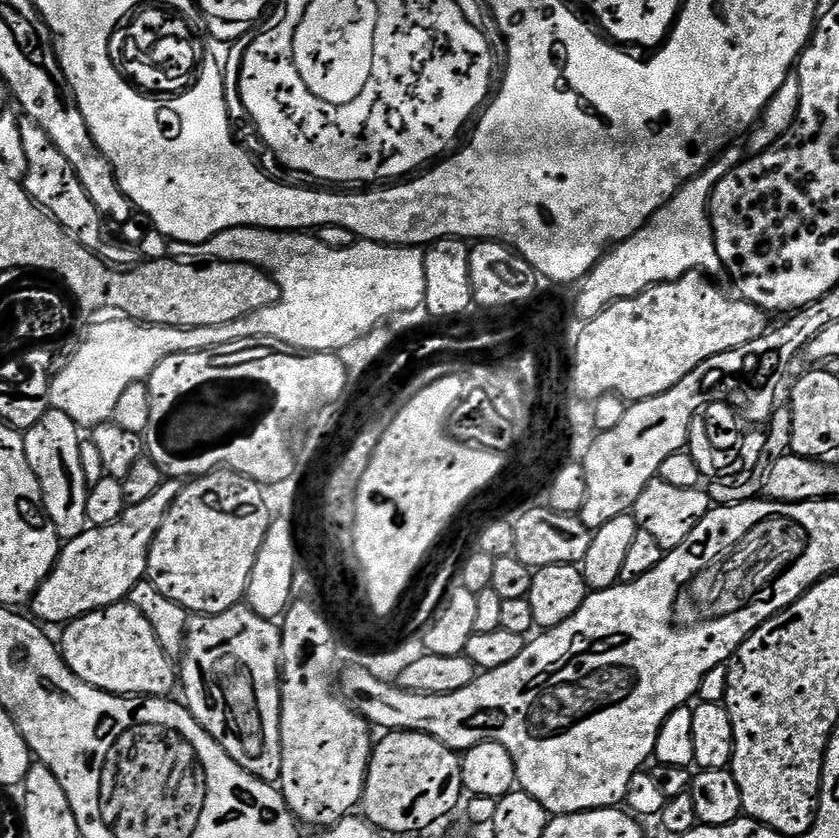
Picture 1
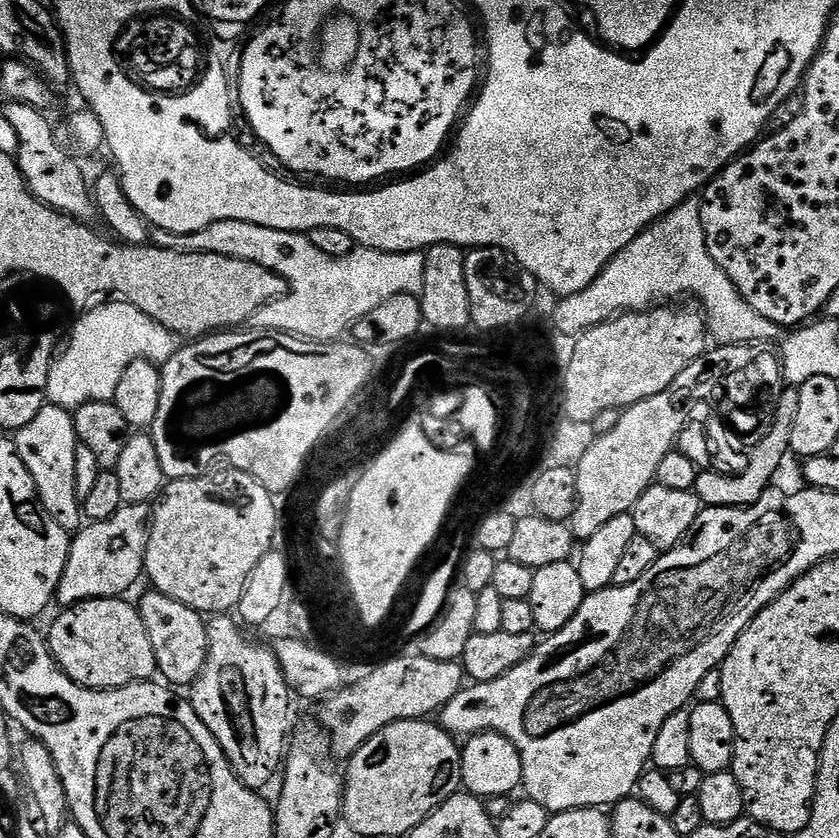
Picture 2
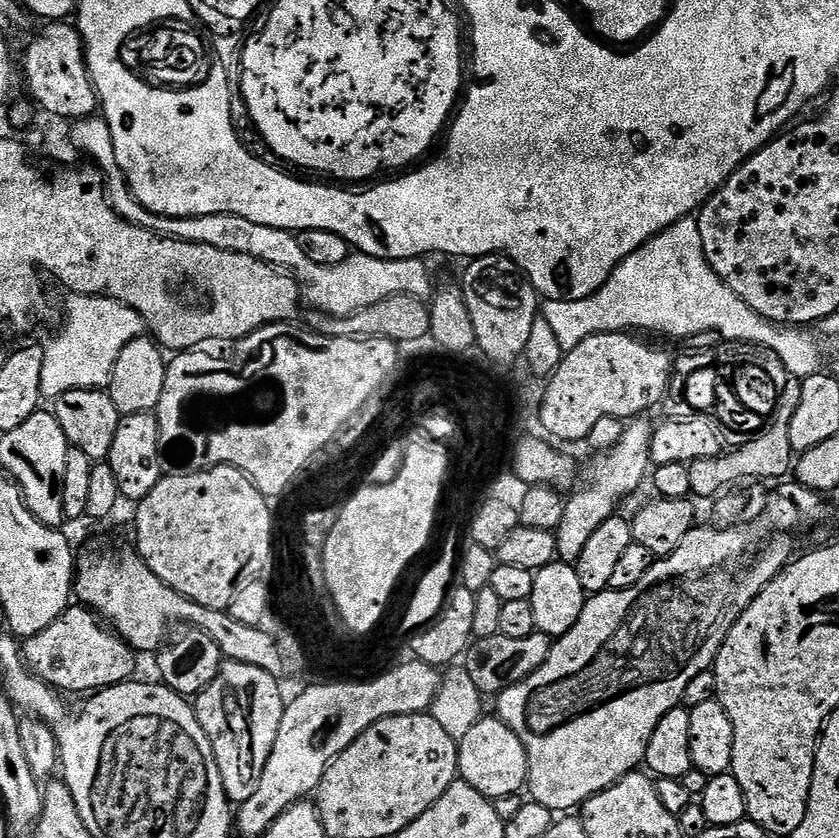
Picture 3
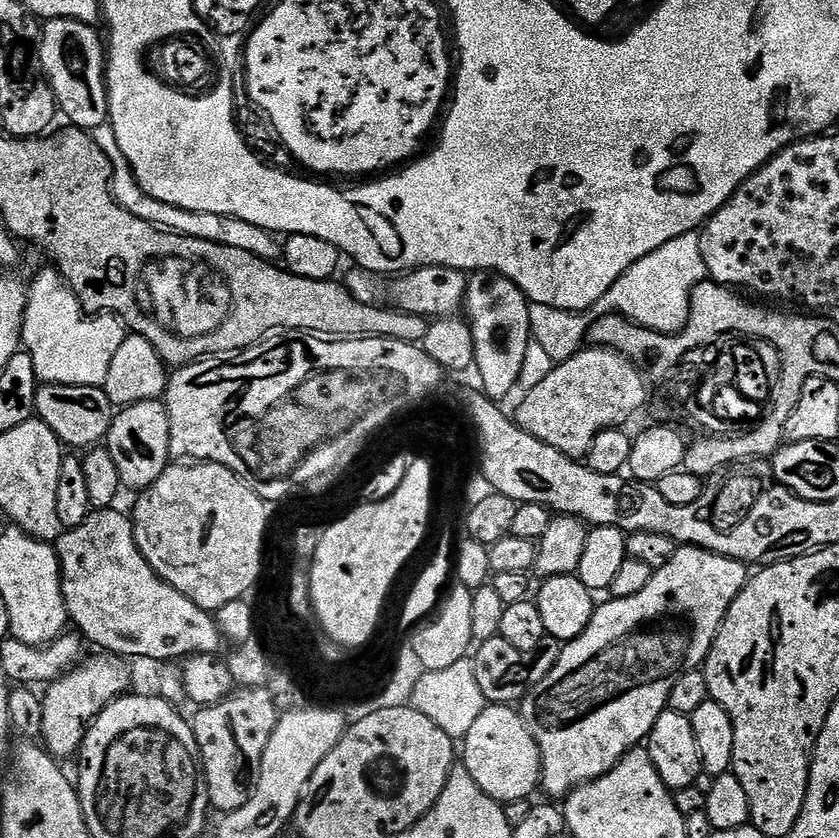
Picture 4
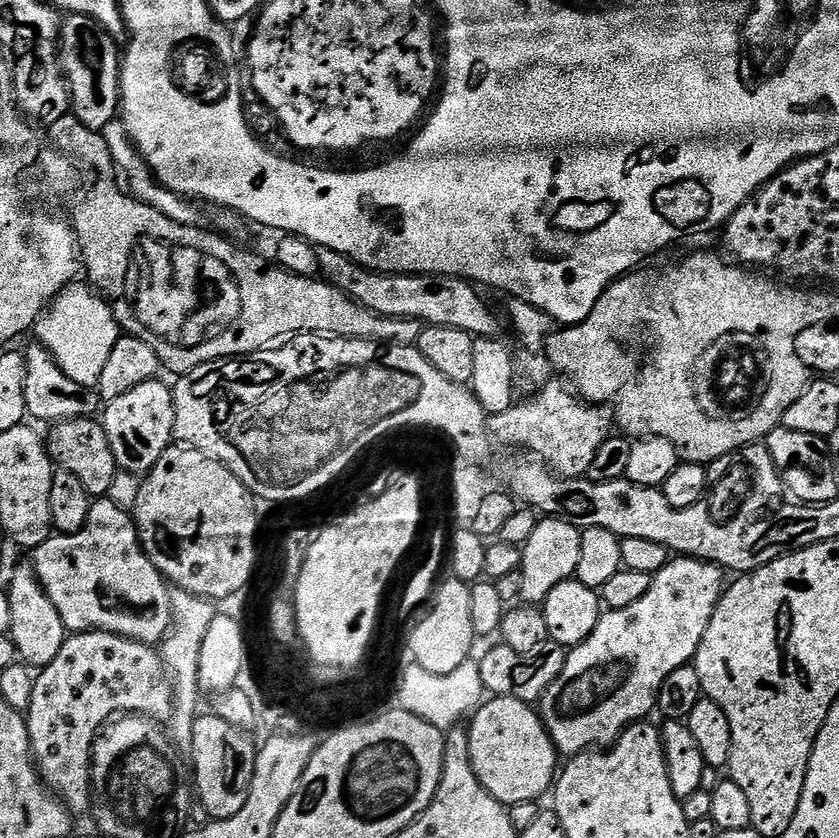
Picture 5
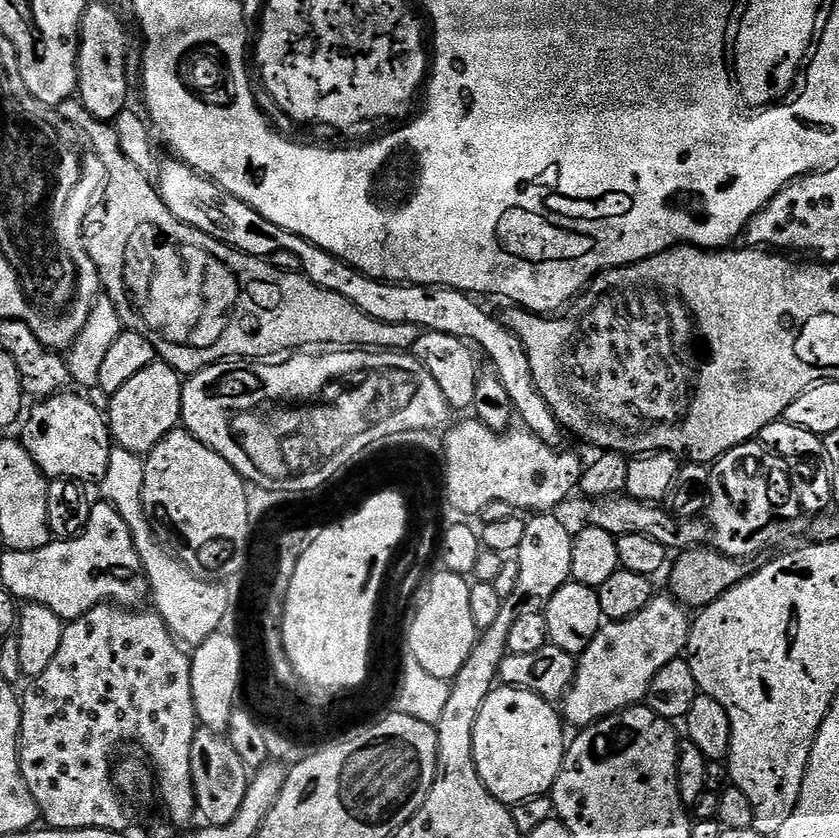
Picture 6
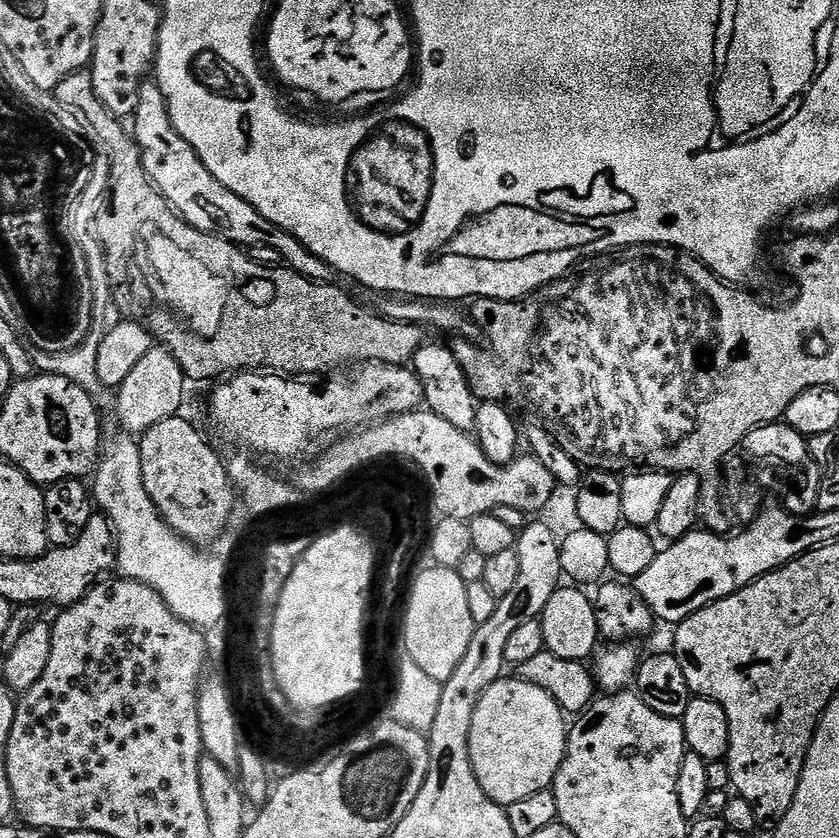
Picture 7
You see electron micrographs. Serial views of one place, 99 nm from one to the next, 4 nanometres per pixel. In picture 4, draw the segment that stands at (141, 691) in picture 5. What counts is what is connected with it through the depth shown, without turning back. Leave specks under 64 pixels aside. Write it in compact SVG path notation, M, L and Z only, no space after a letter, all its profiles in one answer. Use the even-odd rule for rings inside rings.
M96 654L100 656L85 655L76 667L59 676L57 680L52 681L43 689L42 699L42 730L40 731L40 740L43 747L51 752L57 758L64 756L75 757L80 751L80 746L84 742L84 736L88 732L88 725L95 720L97 714L108 704L120 699L129 691L132 684L132 672L128 669L129 661L122 656L111 654Z

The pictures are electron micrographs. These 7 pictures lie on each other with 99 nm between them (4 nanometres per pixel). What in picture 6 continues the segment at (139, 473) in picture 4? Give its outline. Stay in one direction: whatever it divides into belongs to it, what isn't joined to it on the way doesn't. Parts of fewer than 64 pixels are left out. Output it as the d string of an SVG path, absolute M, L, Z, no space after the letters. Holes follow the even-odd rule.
M154 362L146 366L146 370L134 374L134 378L130 378L122 390L111 393L109 400L112 401L106 407L108 430L112 433L113 441L119 447L137 454L151 452L155 444L166 438L166 434L177 431L181 423L183 389L180 373L163 362Z

